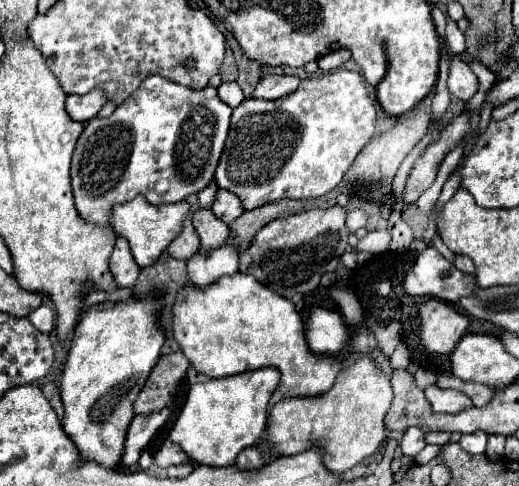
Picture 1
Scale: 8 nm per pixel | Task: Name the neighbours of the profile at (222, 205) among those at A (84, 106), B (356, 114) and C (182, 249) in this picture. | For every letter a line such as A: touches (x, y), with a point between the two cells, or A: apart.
A: apart
B: touches (236, 196)
C: apart

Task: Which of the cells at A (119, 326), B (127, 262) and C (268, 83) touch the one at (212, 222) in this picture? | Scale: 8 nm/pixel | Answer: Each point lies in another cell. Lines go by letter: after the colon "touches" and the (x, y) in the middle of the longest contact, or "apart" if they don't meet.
A: apart
B: apart
C: apart

